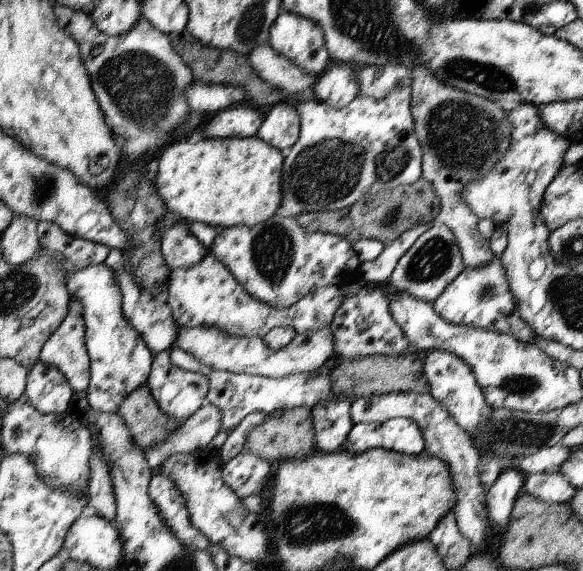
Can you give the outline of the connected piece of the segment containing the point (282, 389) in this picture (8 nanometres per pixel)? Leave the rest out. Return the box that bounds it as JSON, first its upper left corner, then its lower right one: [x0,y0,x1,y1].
[170,346,331,431]

